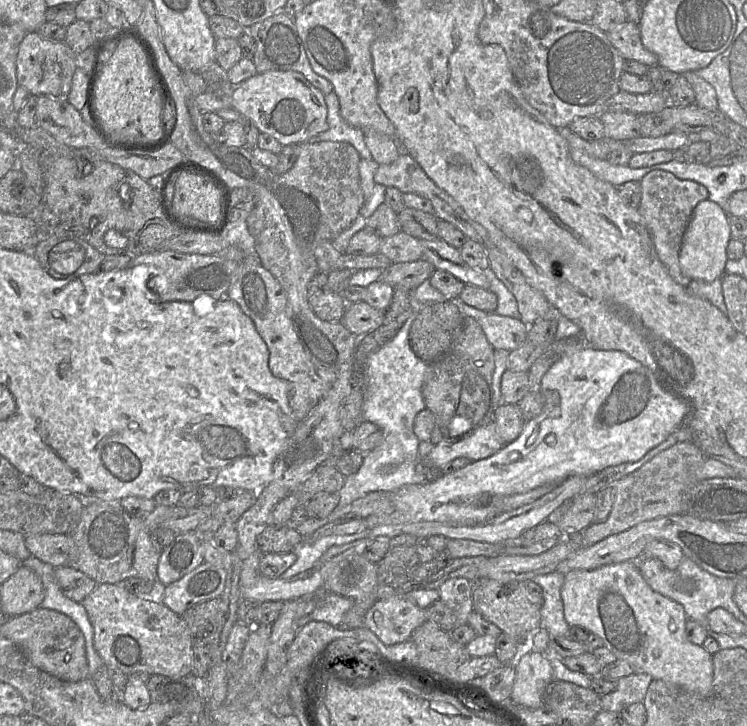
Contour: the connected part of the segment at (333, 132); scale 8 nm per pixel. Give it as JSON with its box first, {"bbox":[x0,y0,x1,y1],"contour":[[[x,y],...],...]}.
{"bbox":[309,91,372,160],"contour":[[[332,91],[328,95],[325,95],[325,100],[328,109],[327,121],[329,128],[309,142],[348,142],[357,149],[362,159],[371,160],[372,155],[366,145],[365,132],[349,125],[342,118],[340,103],[336,93]]]}

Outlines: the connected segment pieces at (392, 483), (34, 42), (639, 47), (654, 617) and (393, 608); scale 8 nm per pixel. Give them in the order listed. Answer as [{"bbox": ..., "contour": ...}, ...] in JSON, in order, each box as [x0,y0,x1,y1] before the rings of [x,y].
[{"bbox":[333,305,434,513],"contour":[[[416,305],[394,338],[367,359],[362,415],[363,420],[381,428],[383,441],[364,455],[363,464],[356,473],[345,478],[333,513],[370,492],[392,492],[405,485],[428,484],[415,470],[419,459],[426,460],[434,446],[430,441],[419,441],[413,430],[416,415],[426,408],[422,387],[429,368],[428,363],[416,356],[410,343],[410,330],[418,311],[419,305]]]},{"bbox":[16,32,76,101],"contour":[[[28,32],[19,45],[16,58],[18,85],[30,95],[46,95],[59,101],[67,101],[72,77],[76,69],[76,54],[65,42],[52,42],[37,32]]]},{"bbox":[607,21,658,67],"contour":[[[626,21],[607,32],[607,36],[611,44],[619,51],[625,60],[635,60],[648,67],[658,65],[658,57],[647,50],[641,41],[639,23]]]},{"bbox":[561,561,712,697],"contour":[[[624,561],[601,566],[594,570],[572,570],[564,575],[561,588],[564,617],[570,627],[581,627],[600,637],[604,647],[618,660],[626,661],[635,673],[646,673],[653,679],[669,682],[684,691],[708,697],[712,692],[712,655],[702,646],[691,643],[685,635],[688,620],[678,602],[655,592],[645,581],[635,562]]]},{"bbox":[363,596,426,645],"contour":[[[403,596],[378,599],[365,614],[363,626],[385,645],[395,645],[409,640],[414,630],[426,621],[424,610],[406,600]]]}]

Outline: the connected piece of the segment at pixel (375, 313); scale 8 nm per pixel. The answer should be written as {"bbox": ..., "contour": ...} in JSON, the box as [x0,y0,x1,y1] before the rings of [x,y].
{"bbox":[341,301,385,337],"contour":[[[365,301],[346,304],[341,323],[351,333],[362,337],[377,329],[384,320],[385,312],[373,308]]]}

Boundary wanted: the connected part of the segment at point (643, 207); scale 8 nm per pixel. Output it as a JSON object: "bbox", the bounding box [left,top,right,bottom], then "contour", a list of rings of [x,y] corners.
{"bbox":[637,170,708,288],"contour":[[[654,170],[646,174],[640,184],[642,198],[637,210],[651,233],[658,258],[673,281],[686,288],[692,280],[682,274],[679,266],[681,242],[694,208],[708,199],[708,190],[700,183],[678,179],[663,170]]]}

